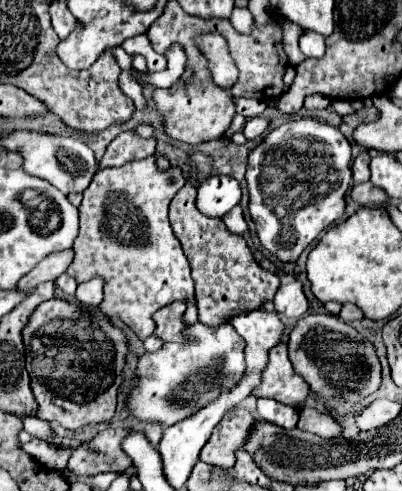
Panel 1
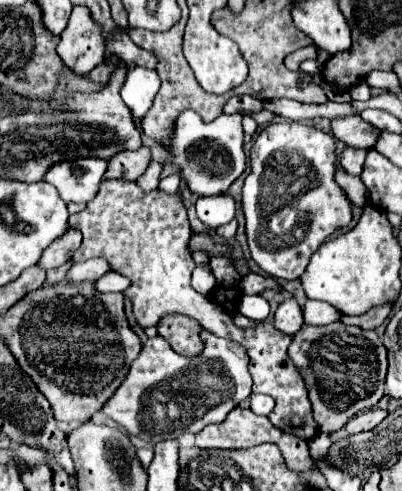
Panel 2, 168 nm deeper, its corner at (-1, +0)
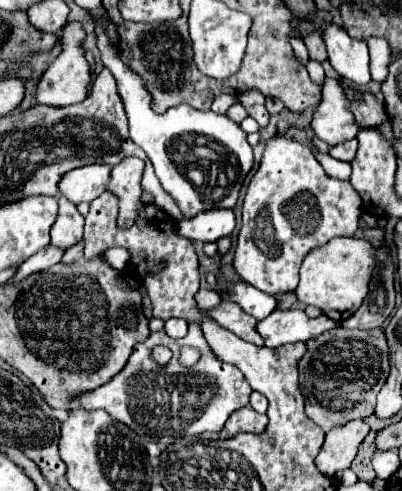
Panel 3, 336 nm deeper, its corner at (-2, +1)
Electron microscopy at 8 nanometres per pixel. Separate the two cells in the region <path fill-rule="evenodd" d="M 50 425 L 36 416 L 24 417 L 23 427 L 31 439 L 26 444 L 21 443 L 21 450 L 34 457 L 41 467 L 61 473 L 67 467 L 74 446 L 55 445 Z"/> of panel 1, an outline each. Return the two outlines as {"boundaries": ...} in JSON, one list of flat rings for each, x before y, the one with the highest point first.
{"boundaries":[[[28,416,23,418,23,427,31,436,31,439,40,439,49,445,56,446,57,449,64,449,64,445,55,445,54,440,52,439,52,428,50,427,48,421,44,421,41,418,36,416]],[[30,439,26,444,21,443,21,450,34,457,41,467,46,466,48,470,56,470,59,473,67,467,73,447,66,445,64,449,59,450,56,446,49,445,40,439]]]}

